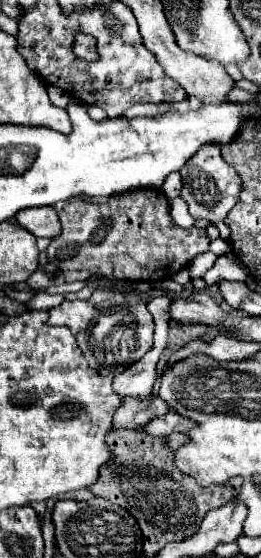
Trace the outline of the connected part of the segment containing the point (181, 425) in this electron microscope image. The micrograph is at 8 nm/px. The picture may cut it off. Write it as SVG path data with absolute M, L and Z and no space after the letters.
M168 411L166 415L150 421L144 431L150 435L170 435L174 431L184 431L188 433L192 427L196 427L196 423L192 423L192 419L184 419L182 415L178 415L178 411Z

